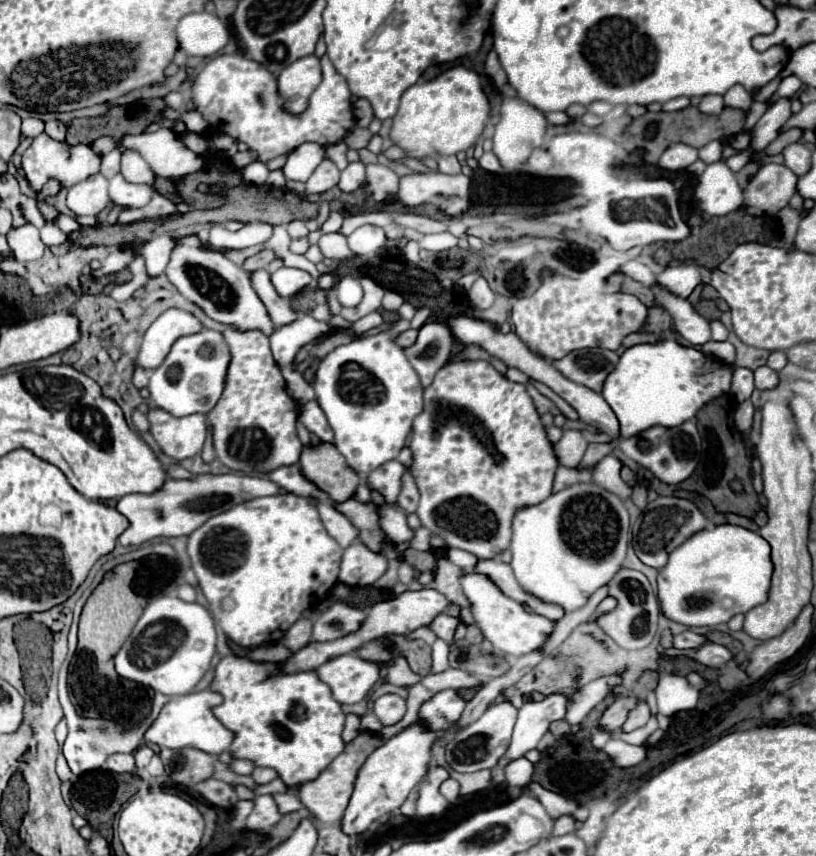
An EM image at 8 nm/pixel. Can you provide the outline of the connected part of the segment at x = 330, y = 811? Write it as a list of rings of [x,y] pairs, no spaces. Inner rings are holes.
[[[361,731],[351,743],[347,743],[345,751],[315,779],[315,781],[309,781],[305,785],[301,785],[301,793],[299,793],[299,799],[303,801],[303,805],[321,821],[321,823],[341,823],[341,817],[347,809],[347,803],[351,799],[351,793],[353,793],[353,783],[357,779],[357,771],[359,767],[365,763],[365,759],[377,749],[383,745],[383,739],[379,733],[369,733],[369,731]]]

